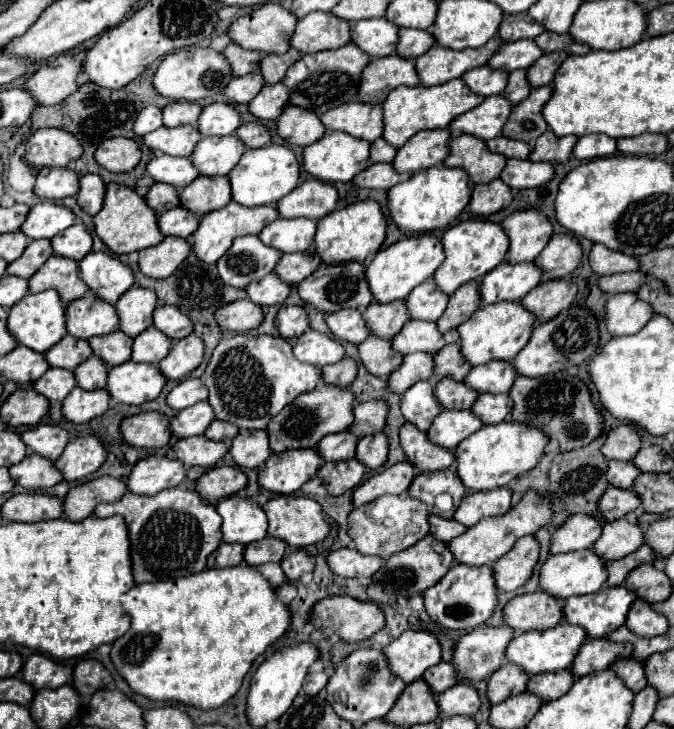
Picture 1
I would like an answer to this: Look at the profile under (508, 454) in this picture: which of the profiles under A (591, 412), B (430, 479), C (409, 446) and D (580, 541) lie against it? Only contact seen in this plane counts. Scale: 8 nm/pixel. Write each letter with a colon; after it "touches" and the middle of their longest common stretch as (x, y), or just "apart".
A: touches (530, 427)
B: touches (458, 479)
C: touches (454, 459)
D: apart

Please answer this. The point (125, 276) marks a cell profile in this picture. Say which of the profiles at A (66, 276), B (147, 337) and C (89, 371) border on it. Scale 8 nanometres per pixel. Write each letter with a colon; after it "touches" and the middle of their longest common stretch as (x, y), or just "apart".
A: touches (81, 279)
B: apart
C: apart

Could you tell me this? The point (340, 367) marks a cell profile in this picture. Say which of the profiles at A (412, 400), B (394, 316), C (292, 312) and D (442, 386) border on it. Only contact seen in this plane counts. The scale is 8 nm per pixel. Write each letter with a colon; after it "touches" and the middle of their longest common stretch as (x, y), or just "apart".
A: apart
B: apart
C: apart
D: apart

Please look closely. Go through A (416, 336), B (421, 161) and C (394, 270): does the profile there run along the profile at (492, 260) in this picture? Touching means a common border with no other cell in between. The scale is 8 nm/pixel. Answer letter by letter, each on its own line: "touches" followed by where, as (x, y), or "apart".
A: apart
B: apart
C: touches (443, 257)

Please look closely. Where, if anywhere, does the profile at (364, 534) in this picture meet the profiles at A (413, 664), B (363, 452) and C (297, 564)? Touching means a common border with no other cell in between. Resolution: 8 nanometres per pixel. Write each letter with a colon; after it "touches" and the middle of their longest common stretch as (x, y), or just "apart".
A: apart
B: apart
C: apart

